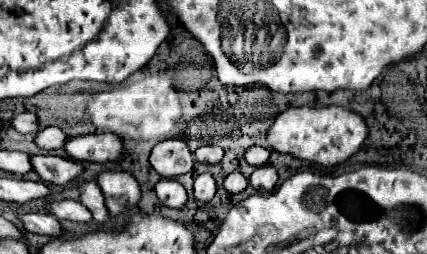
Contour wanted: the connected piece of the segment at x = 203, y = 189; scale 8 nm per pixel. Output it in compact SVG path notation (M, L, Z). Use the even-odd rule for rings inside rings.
M200 174L194 180L194 196L202 202L210 202L216 194L216 182L212 178L212 174Z

